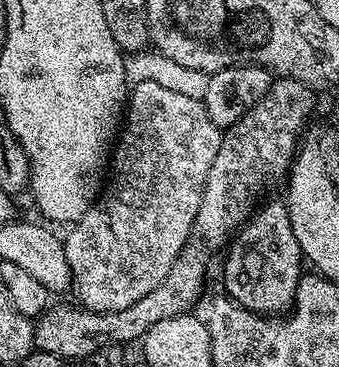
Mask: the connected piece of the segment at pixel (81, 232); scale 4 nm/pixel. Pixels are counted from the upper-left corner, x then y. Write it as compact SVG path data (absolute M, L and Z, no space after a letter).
M155 82L132 85L123 123L111 152L111 175L91 207L63 236L67 266L73 275L71 288L74 293L77 291L82 309L95 312L123 310L162 282L190 239L207 170L211 168L222 135L222 129L207 118L205 107L199 100L166 90Z

